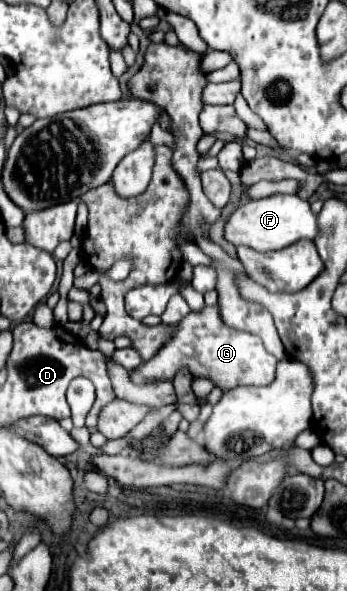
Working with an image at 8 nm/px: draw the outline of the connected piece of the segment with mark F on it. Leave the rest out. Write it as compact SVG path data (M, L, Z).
M275 194L261 200L251 200L237 208L225 224L225 240L239 246L251 246L259 252L281 250L299 240L315 240L319 234L317 214L311 210L311 204L299 196Z

